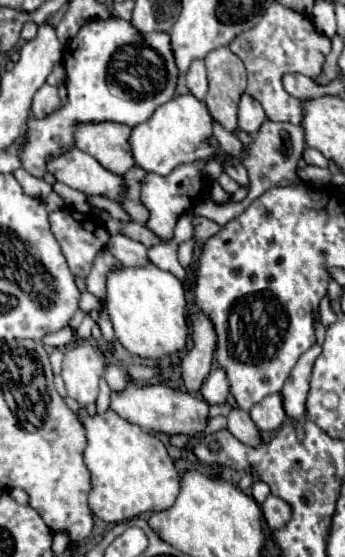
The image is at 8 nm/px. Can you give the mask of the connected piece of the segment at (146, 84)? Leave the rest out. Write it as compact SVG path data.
M93 19L87 21L79 33L65 45L63 49L63 65L67 69L67 105L59 107L51 115L43 119L31 117L25 127L25 141L19 149L21 165L27 173L35 177L47 175L47 159L55 159L59 151L67 151L67 147L75 147L75 127L79 123L123 123L129 127L137 127L145 123L155 113L155 107L167 103L173 97L175 85L179 79L179 71L175 67L175 59L169 47L169 33L139 33L133 29L129 21L123 19Z

